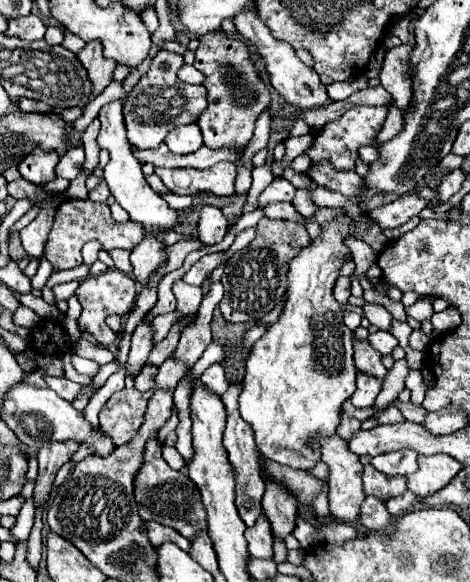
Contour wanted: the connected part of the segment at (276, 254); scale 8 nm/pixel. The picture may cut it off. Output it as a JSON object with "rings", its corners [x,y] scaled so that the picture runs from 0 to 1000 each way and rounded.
{"rings":[[[557,373],[545,387],[540,414],[515,431],[498,435],[477,459],[472,469],[477,510],[468,517],[468,534],[477,548],[489,555],[545,555],[596,517],[604,517],[604,500],[613,493],[609,486],[613,452],[655,418],[660,407],[647,387],[626,380]]]}

